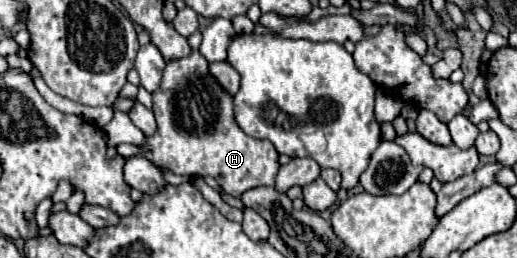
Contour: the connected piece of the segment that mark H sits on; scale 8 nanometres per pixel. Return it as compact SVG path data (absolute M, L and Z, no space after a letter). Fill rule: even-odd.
M194 32L188 38L192 52L184 58L168 62L164 68L160 92L152 94L156 116L156 132L146 136L146 146L120 144L120 156L144 156L154 166L166 168L172 174L214 176L224 192L240 198L242 192L256 186L274 186L280 170L278 152L268 140L258 140L242 132L234 120L232 94L218 88L218 80L210 76L208 60L198 52L202 34Z

